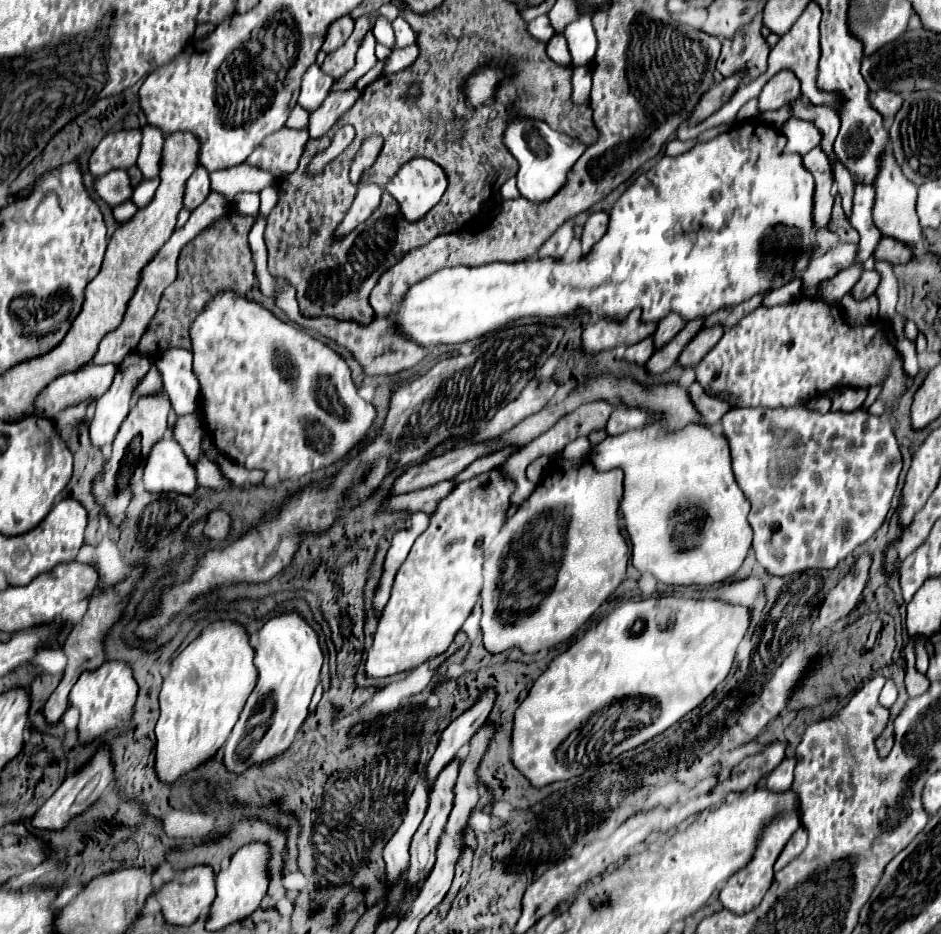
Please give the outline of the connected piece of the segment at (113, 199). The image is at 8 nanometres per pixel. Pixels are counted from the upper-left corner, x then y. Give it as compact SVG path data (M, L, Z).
M122 170L108 172L96 180L96 192L104 202L108 202L110 206L116 206L118 202L124 202L132 196L130 178Z

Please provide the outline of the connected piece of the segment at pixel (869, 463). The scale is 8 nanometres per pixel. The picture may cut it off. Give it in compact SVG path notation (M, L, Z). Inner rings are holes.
M803 405L793 406L790 408L740 408L740 406L732 406L724 416L722 416L722 428L724 428L724 436L728 438L730 450L732 450L732 468L734 468L734 476L738 486L744 490L746 498L752 504L748 522L754 530L754 552L758 562L774 576L786 576L792 572L802 572L802 570L822 570L822 568L834 568L840 560L844 560L850 552L854 552L854 548L858 548L860 544L864 544L884 522L888 510L890 510L890 502L896 490L896 482L898 482L898 474L902 470L902 456L898 450L898 442L894 438L892 426L890 422L880 420L880 416L872 416L866 410L852 410L852 412L828 412L828 414L818 414L818 412L810 412Z

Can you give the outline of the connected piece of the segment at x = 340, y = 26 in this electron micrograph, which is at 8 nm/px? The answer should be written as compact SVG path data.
M350 16L346 18L338 18L332 22L332 26L328 26L322 50L324 52L332 52L338 50L350 37L354 30L354 20Z

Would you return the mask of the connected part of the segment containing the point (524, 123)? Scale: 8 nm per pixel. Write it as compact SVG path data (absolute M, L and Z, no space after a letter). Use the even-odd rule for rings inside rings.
M514 114L514 118L508 120L504 130L504 146L520 164L520 170L516 174L518 190L524 198L532 202L542 202L552 198L552 194L556 194L556 190L560 190L560 186L566 182L566 172L586 150L586 146L580 144L578 140L572 140L566 134L552 130L542 120L528 118L522 114Z

